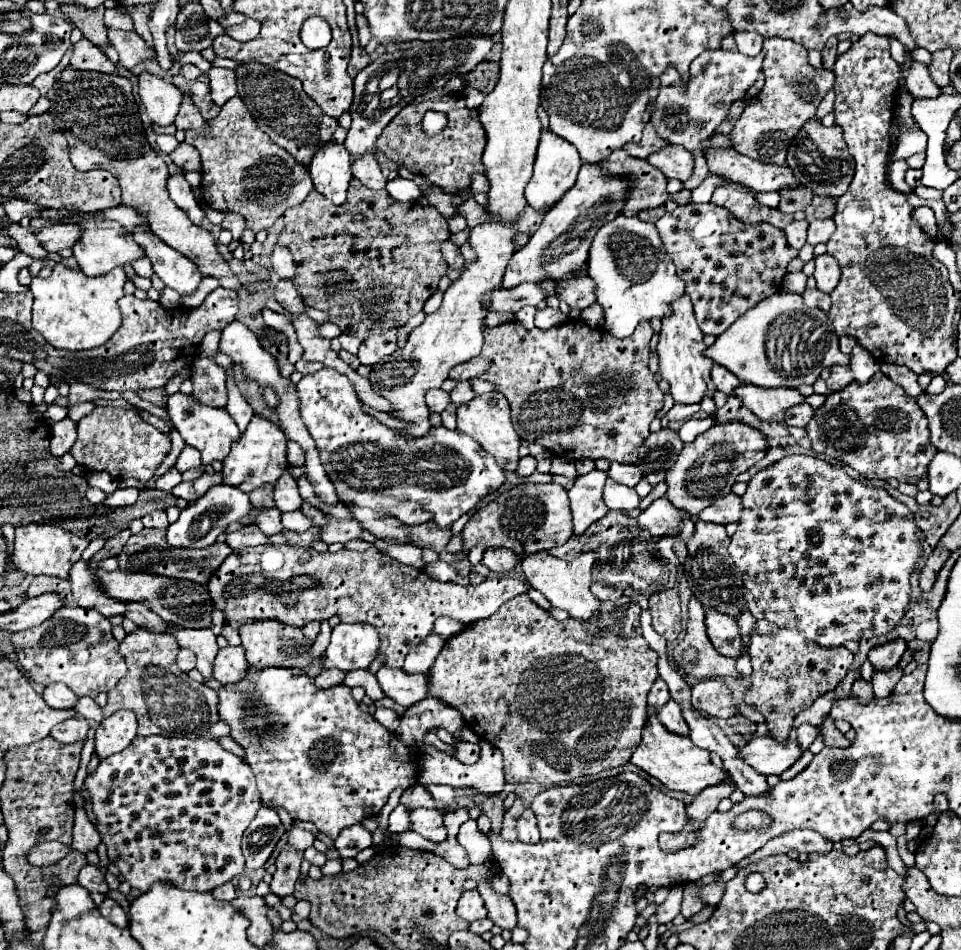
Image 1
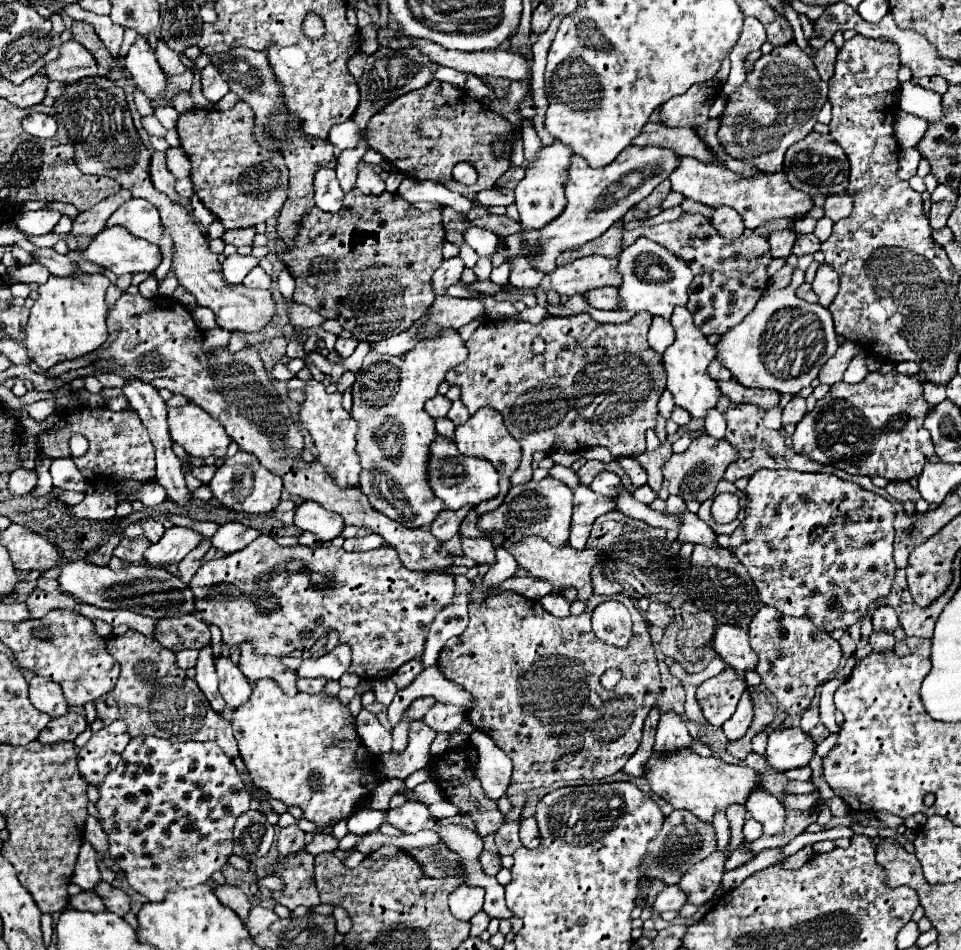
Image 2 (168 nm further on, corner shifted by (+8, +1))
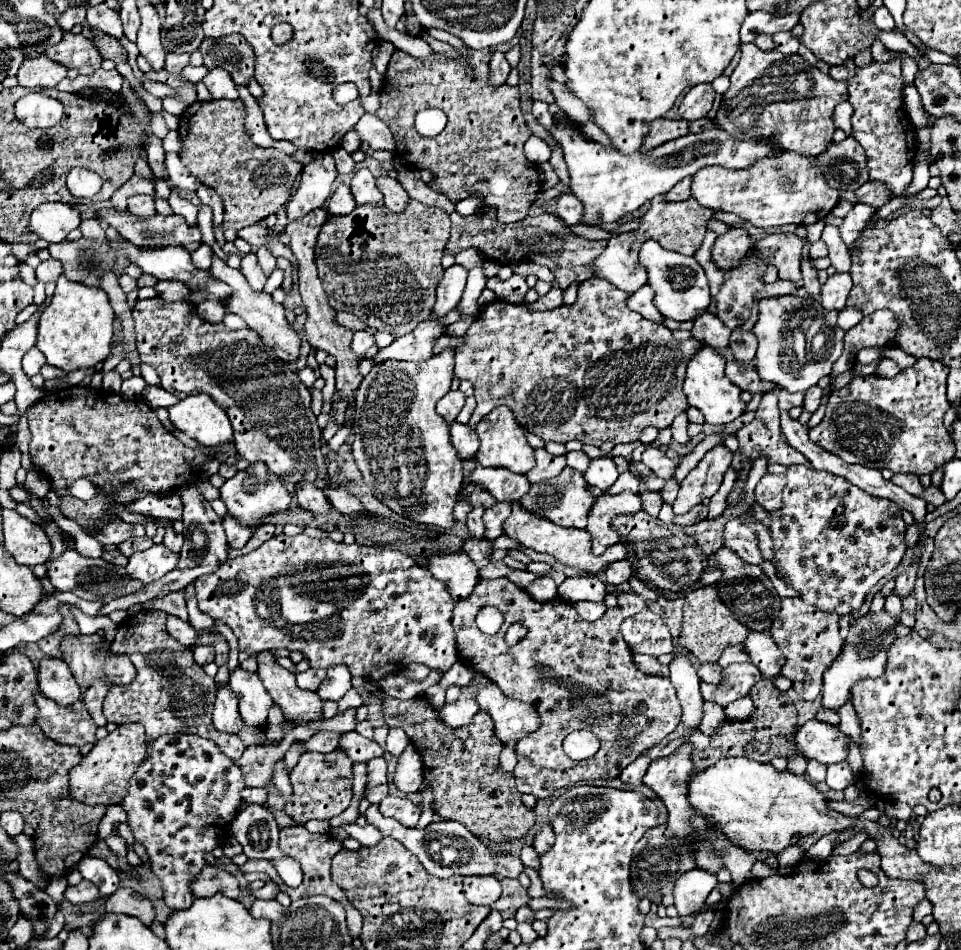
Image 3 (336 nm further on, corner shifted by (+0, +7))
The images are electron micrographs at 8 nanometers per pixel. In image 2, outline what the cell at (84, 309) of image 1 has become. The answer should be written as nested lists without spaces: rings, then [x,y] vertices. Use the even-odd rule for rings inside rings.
[[[82,274],[80,278],[56,278],[50,276],[46,284],[38,288],[38,300],[32,306],[30,320],[26,324],[26,350],[28,358],[42,370],[48,370],[60,362],[86,356],[100,348],[106,338],[106,288],[110,280],[102,274]]]

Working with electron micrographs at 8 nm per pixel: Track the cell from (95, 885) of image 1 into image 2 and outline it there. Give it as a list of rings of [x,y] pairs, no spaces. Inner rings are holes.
[[[100,882],[96,886],[96,894],[104,900],[104,906],[108,912],[114,912],[116,916],[124,916],[130,912],[130,898],[124,890],[114,888],[108,882]]]

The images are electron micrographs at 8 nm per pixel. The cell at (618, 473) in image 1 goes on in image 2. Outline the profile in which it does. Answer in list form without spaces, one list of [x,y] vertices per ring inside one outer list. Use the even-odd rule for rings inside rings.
[[[618,458],[616,460],[624,470],[626,470],[626,474],[632,478],[632,484],[636,486],[636,488],[640,488],[640,486],[644,486],[646,484],[646,480],[648,480],[648,474],[646,474],[646,470],[640,466],[640,462],[638,460],[634,460],[634,458]]]

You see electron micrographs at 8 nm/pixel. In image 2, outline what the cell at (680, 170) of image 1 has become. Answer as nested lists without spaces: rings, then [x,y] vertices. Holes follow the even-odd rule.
[[[684,158],[684,162],[680,164],[680,170],[672,174],[670,182],[674,192],[680,192],[694,202],[700,202],[712,208],[720,208],[720,206],[734,208],[744,218],[744,226],[748,230],[756,230],[758,226],[780,218],[798,220],[798,218],[804,218],[814,208],[812,196],[792,188],[784,172],[756,172],[752,178],[744,178],[742,174],[728,170],[726,166],[706,164],[696,158]]]

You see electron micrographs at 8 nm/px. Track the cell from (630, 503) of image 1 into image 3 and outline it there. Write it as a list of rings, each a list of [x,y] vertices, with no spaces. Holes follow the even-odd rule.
[[[596,458],[590,462],[590,468],[584,472],[584,478],[590,486],[600,488],[602,492],[608,490],[616,478],[618,478],[618,470],[612,458]]]

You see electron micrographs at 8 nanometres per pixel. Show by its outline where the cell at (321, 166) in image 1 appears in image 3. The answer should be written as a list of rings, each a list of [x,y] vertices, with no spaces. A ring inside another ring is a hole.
[[[340,184],[336,188],[336,192],[328,198],[328,204],[326,204],[326,210],[332,216],[350,214],[354,208],[356,208],[356,202],[354,202],[354,196],[352,196],[348,184]]]

